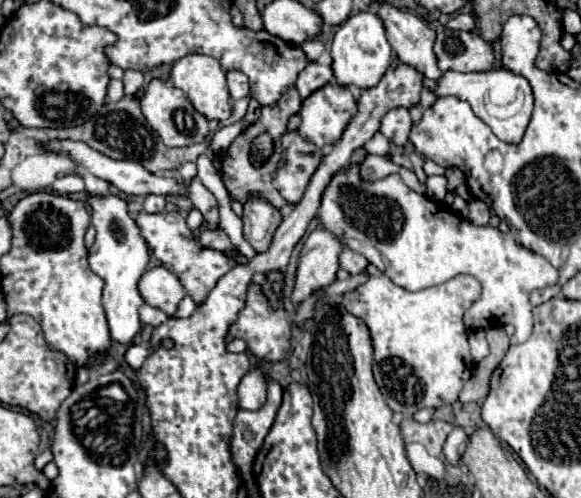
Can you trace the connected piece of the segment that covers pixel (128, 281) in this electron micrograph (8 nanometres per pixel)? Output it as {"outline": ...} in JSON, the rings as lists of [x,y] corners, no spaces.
{"outline":[[[90,197],[88,203],[92,207],[92,225],[96,227],[96,241],[88,249],[88,263],[104,279],[102,307],[110,327],[110,339],[114,345],[128,345],[142,327],[138,311],[144,299],[138,293],[138,281],[148,267],[148,245],[140,239],[140,231],[120,197]]]}

